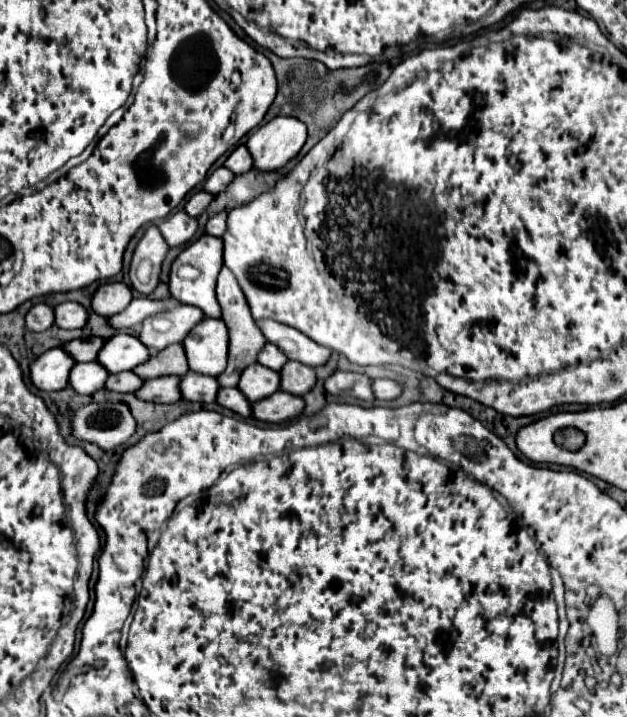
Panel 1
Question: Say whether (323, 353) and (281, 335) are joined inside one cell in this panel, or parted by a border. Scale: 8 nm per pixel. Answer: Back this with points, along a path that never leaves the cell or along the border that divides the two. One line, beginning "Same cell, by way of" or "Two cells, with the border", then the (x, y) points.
Same cell, by way of (289, 335)

